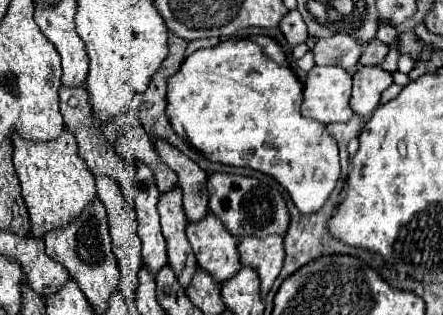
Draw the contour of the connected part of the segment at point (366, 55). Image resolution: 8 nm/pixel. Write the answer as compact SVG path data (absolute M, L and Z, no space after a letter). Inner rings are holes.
M373 39L373 41L365 47L359 63L361 63L361 65L379 65L379 63L387 57L387 53L389 53L389 47L387 47L385 43L381 43L379 39Z

